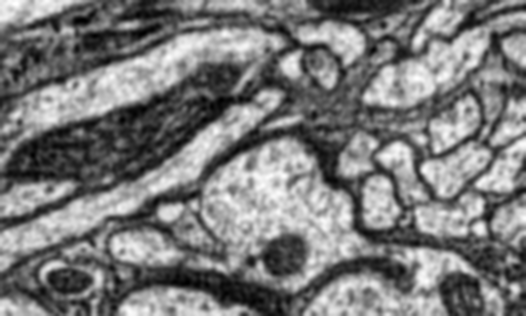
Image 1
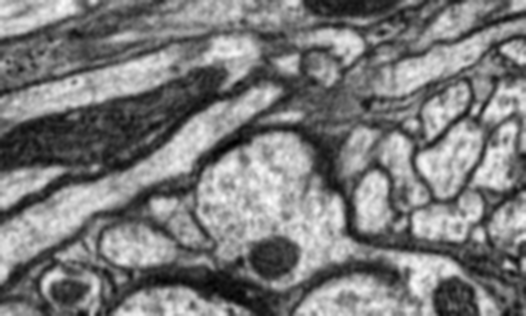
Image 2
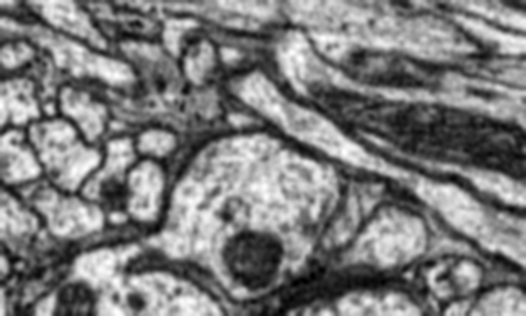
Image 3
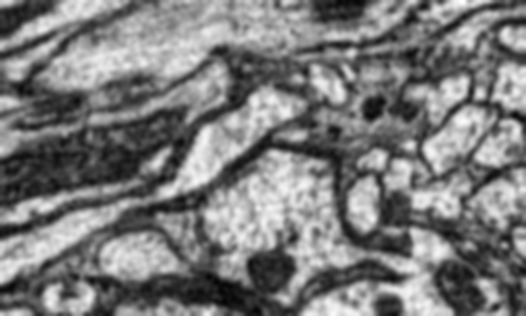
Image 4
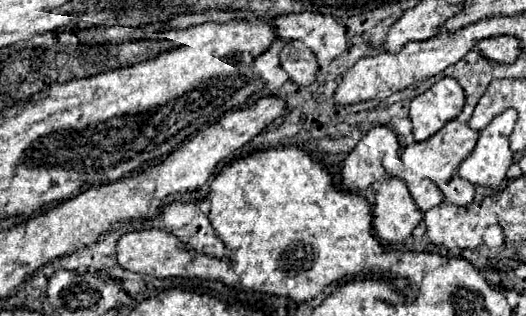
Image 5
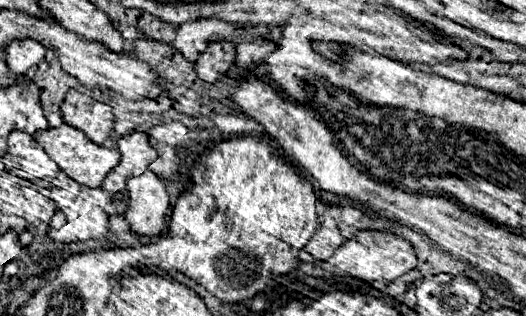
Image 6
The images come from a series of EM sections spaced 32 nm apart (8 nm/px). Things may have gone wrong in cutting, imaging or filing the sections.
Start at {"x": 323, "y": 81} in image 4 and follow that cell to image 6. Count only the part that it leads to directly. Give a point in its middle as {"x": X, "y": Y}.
{"x": 212, "y": 64}

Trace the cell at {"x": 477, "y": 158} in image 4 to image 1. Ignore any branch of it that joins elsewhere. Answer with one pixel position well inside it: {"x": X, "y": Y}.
{"x": 503, "y": 178}

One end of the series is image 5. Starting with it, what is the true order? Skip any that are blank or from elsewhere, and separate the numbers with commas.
5, 1, 2, 6, 3, 4

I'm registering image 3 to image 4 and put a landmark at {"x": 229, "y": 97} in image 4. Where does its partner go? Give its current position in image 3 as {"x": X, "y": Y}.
{"x": 291, "y": 85}

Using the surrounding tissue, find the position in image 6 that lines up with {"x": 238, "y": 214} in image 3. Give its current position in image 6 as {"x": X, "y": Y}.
{"x": 231, "y": 233}

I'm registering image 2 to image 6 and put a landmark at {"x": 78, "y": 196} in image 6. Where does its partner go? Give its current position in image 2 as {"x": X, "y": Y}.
{"x": 457, "y": 210}

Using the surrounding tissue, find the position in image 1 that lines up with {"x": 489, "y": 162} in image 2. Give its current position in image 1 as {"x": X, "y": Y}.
{"x": 496, "y": 171}

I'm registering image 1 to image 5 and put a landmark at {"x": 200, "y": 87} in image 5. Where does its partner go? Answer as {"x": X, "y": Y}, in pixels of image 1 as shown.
{"x": 197, "y": 78}

